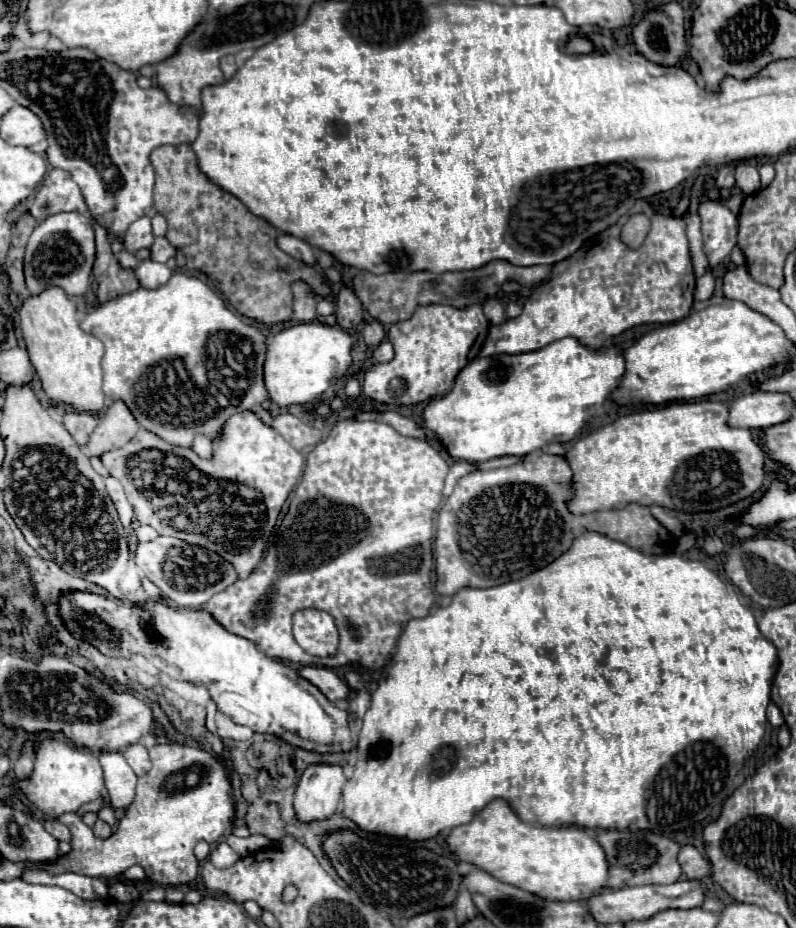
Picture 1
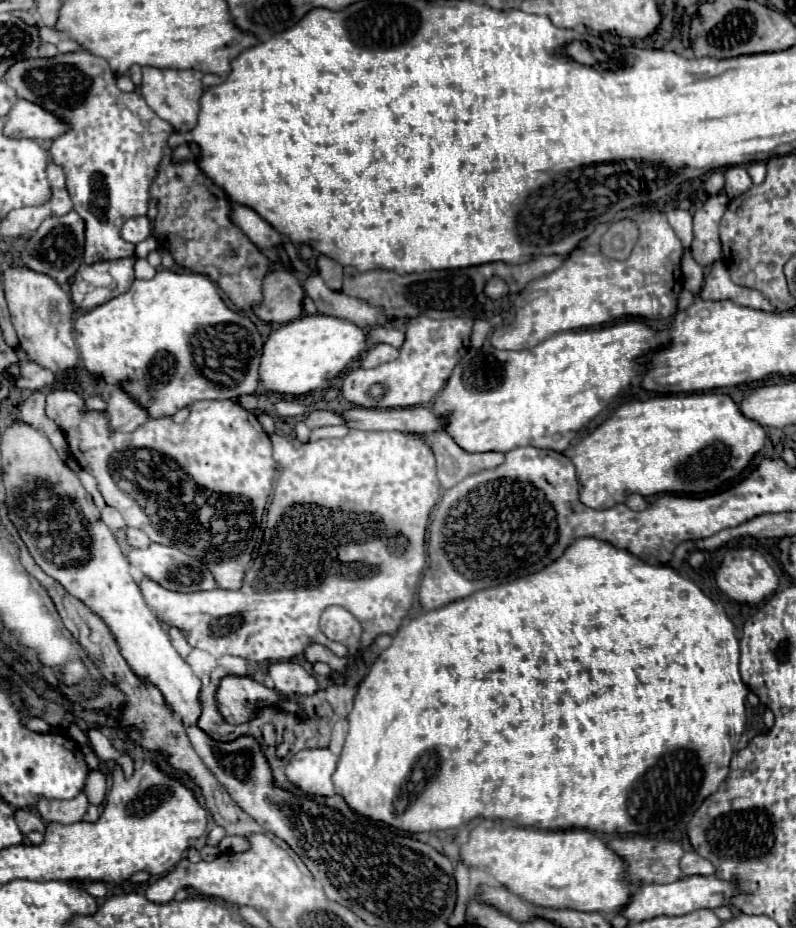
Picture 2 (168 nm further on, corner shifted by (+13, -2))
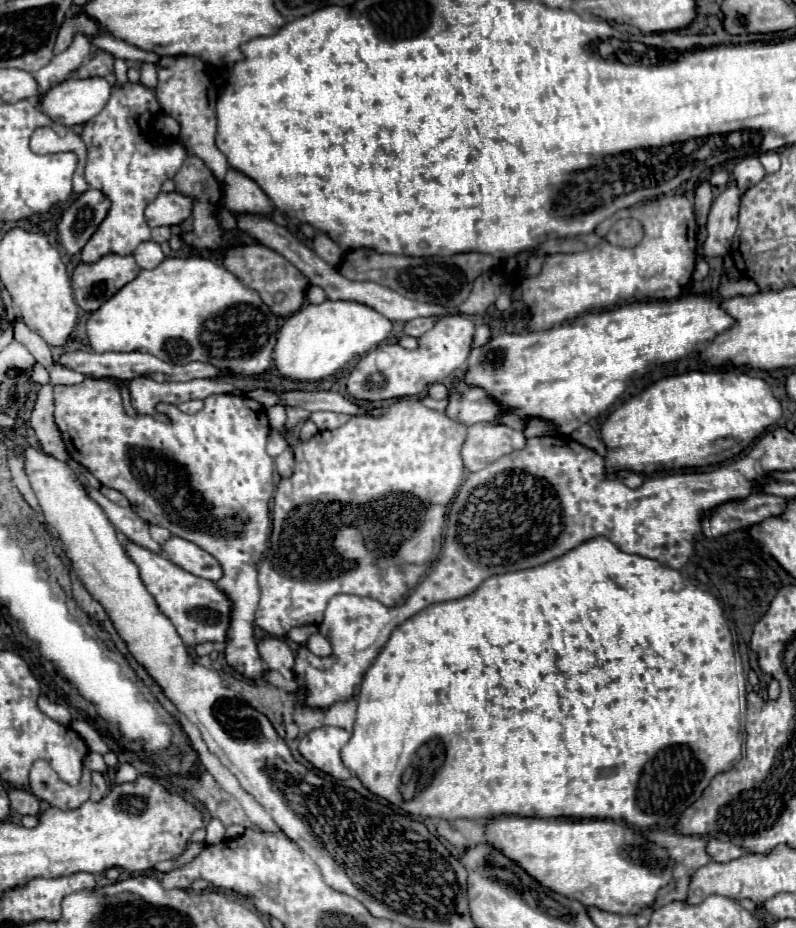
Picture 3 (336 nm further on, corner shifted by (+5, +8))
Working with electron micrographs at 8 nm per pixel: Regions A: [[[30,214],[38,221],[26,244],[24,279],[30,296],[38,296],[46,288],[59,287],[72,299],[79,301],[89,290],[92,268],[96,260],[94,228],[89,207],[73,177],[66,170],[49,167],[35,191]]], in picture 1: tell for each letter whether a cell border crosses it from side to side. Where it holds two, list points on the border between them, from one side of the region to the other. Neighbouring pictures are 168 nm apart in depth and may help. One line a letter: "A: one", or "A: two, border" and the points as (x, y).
A: two, border (88, 214), (62, 211), (48, 215), (38, 222)

